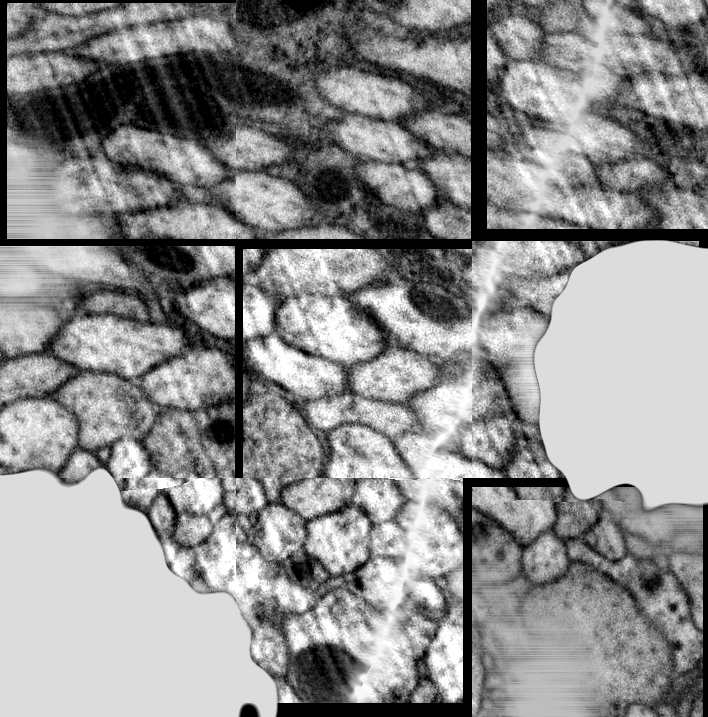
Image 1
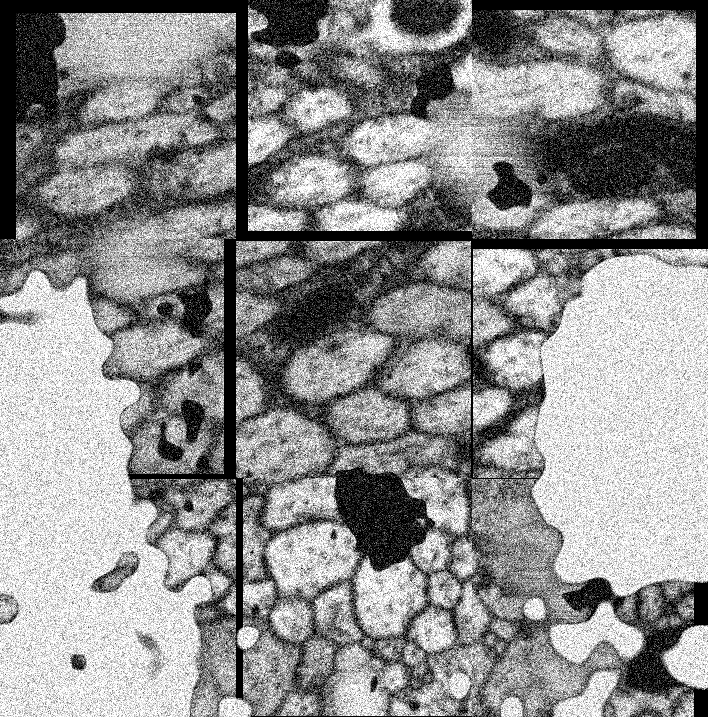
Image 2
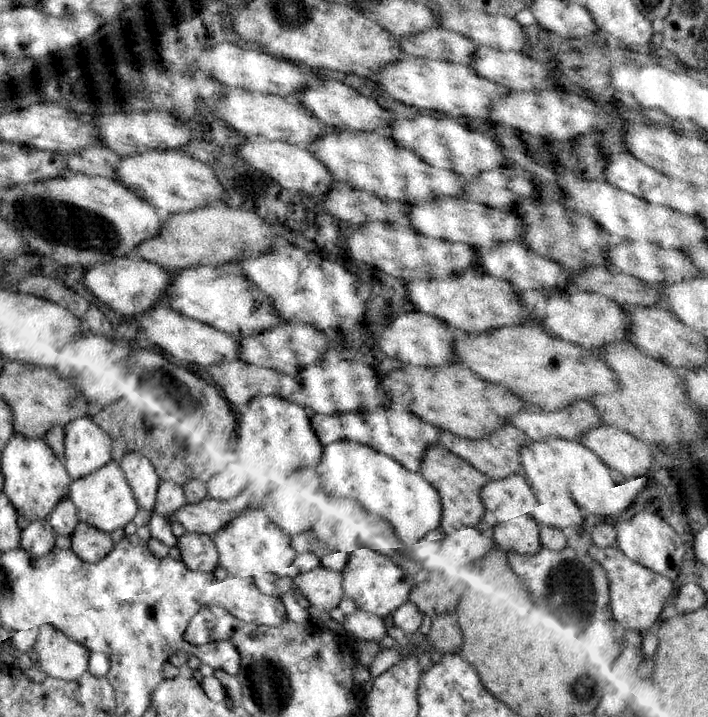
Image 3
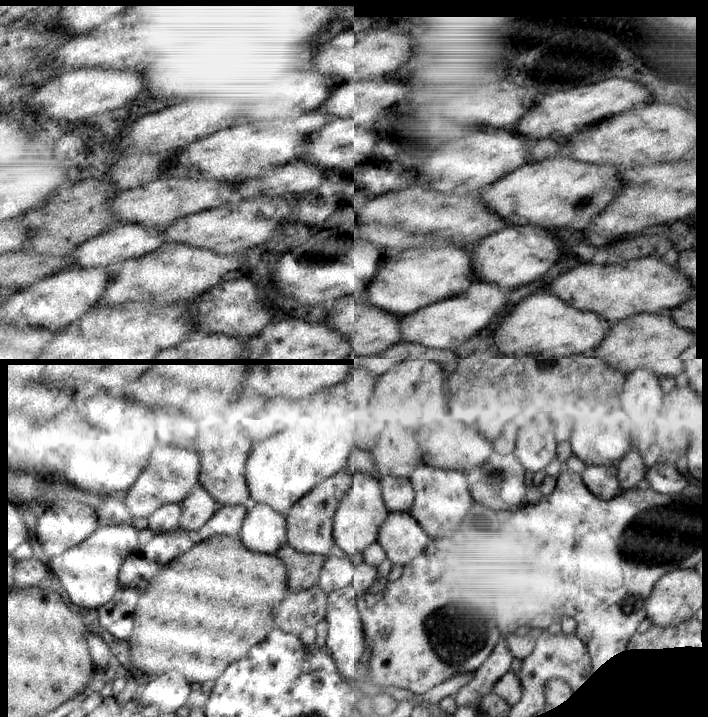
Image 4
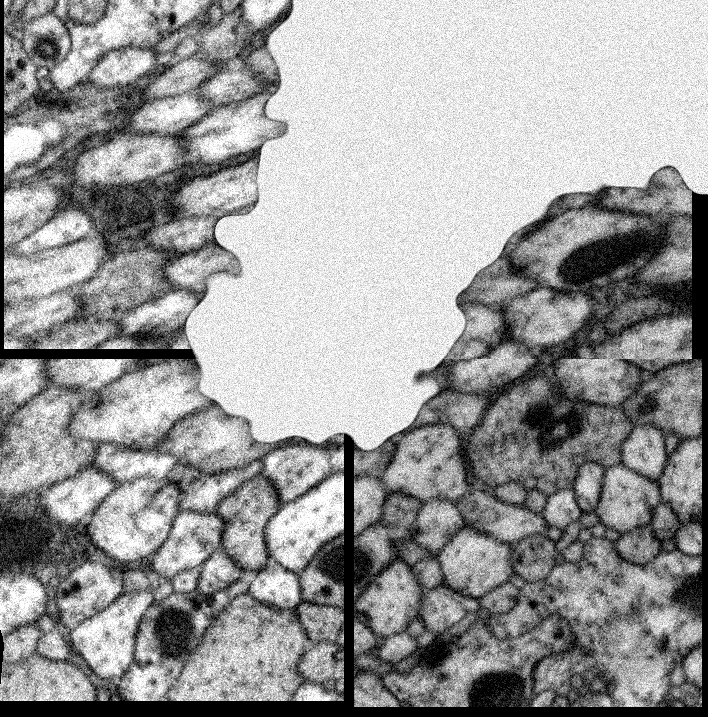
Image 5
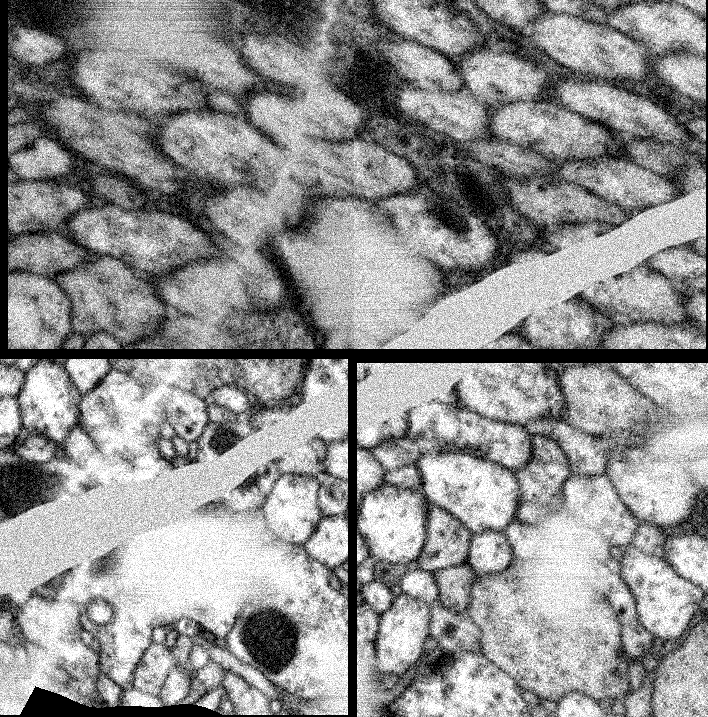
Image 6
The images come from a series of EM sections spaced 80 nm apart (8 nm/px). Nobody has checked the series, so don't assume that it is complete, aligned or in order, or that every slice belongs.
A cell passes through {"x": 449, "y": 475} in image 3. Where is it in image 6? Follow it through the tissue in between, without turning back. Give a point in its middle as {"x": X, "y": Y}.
{"x": 543, "y": 478}

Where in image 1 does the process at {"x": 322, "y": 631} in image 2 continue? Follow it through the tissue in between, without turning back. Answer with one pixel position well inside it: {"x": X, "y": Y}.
{"x": 498, "y": 557}

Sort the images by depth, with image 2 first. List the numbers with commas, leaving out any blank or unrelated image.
2, 6, 4, 1, 5, 3

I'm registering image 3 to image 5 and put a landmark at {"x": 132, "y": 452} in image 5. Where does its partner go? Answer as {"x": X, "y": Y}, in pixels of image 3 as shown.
{"x": 573, "y": 419}

